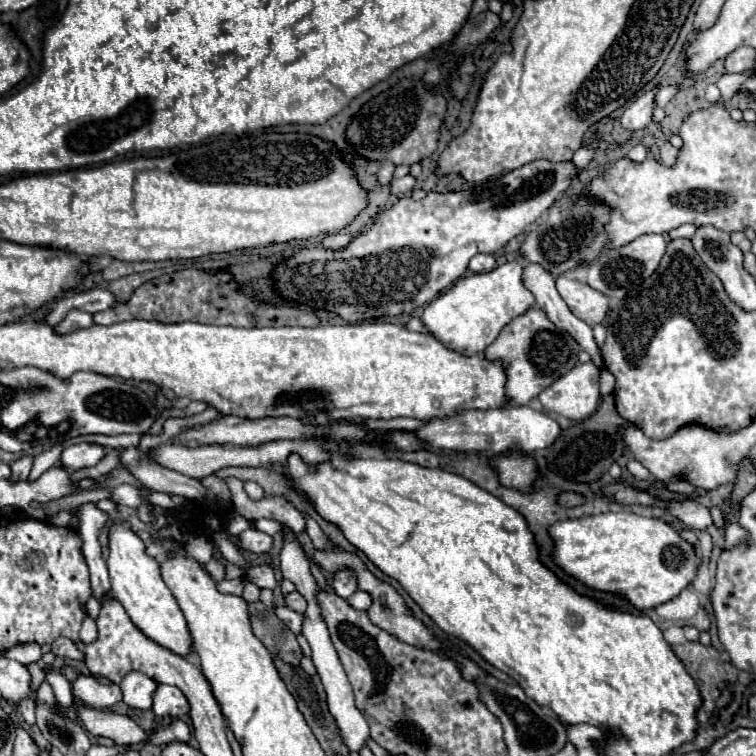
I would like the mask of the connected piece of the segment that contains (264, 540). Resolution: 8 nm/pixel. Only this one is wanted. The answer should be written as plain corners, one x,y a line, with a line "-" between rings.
247,529
237,539
239,539
239,545
237,545
239,549
251,551
251,553
257,553
257,555
267,553
271,549
271,545
273,545
273,539
269,535
265,535
265,533
257,531
257,529

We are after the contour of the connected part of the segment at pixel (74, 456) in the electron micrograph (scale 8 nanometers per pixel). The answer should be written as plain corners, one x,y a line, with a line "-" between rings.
77,443
71,445
63,451
61,455
61,463
67,469
83,469
83,467
91,467
97,465
103,457
107,455
107,449
95,443

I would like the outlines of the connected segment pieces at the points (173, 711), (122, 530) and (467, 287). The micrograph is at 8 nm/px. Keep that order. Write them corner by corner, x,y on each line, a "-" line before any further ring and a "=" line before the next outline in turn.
159,685
153,695
153,713
157,717
183,717
189,713
189,701
173,685
=
127,523
113,525
109,531
109,579
111,579
111,593
117,597
117,601
125,607
131,621
155,643
161,643
165,649
189,657
193,653
193,639
187,629
185,617
171,595
169,587
161,579
159,563
145,555
145,543
129,529
=
507,261
489,273
459,279
449,291
439,295
425,307
421,321
433,337
443,341
451,349
463,355
483,355
507,323
535,305
533,293
521,283
521,271
523,263

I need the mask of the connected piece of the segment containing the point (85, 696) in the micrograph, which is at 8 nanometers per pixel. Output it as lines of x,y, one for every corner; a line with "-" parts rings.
79,675
73,681
73,695
82,704
96,709
112,707
123,699
118,684
99,683
91,675

